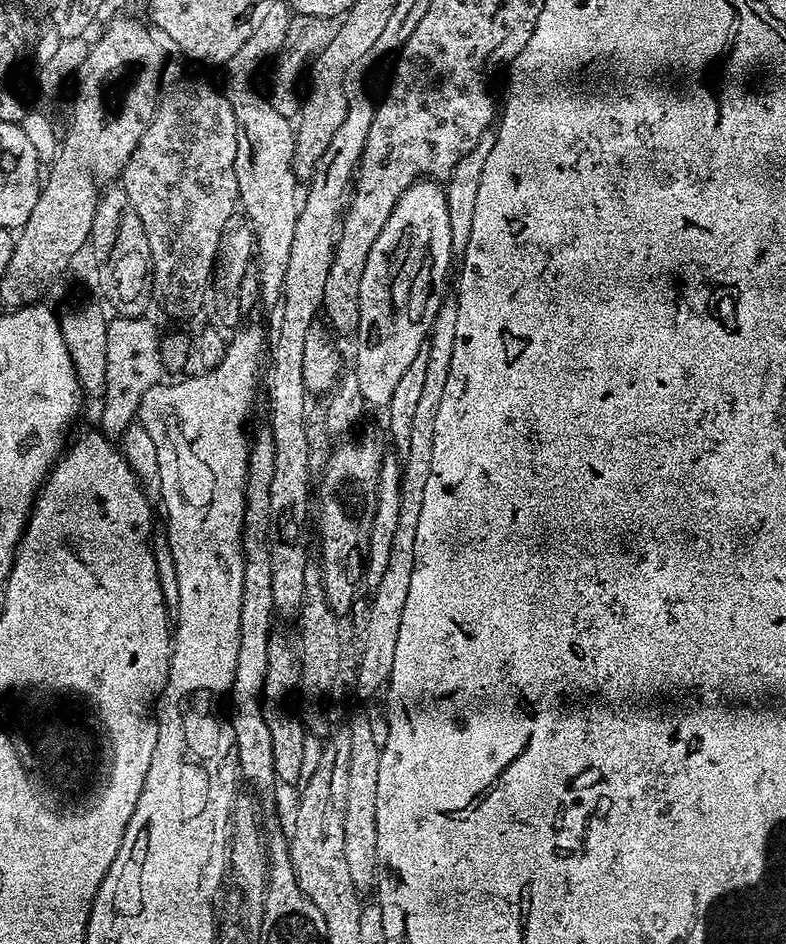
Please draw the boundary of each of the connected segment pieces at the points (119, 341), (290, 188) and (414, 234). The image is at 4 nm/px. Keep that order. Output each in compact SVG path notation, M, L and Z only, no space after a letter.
M113 317L107 326L106 388L102 397L99 429L111 439L121 439L135 421L146 391L163 381L162 336L147 317Z
M273 3L258 30L246 38L242 50L234 54L226 65L227 91L232 97L236 121L240 123L240 141L236 155L236 173L242 212L252 223L255 236L254 270L260 282L259 303L275 309L284 295L286 265L290 262L290 246L294 246L294 226L302 203L302 184L294 170L296 133L289 117L277 110L271 99L256 89L256 75L264 63L269 63L282 50L286 30L290 30L290 8L287 3Z
M428 178L417 179L398 200L378 242L370 248L366 258L366 270L362 272L360 283L360 326L355 339L360 339L356 348L354 371L361 387L361 397L365 405L383 409L394 398L394 390L402 379L402 374L410 370L415 360L421 359L429 343L431 327L439 306L446 297L444 283L448 280L448 267L452 264L454 249L451 242L450 210L447 209L445 189Z

